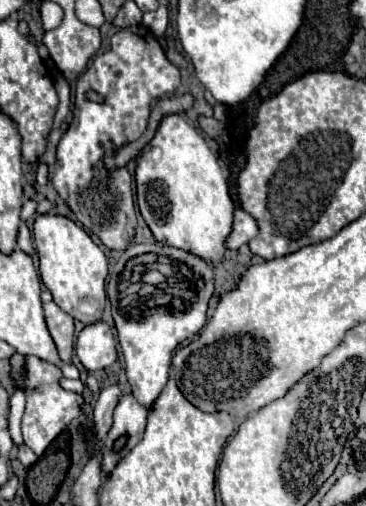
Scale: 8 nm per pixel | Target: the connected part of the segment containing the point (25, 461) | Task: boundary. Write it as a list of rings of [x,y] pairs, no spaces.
[[[23,444],[23,446],[19,446],[19,460],[21,460],[21,464],[25,468],[29,468],[29,466],[33,466],[37,462],[37,456],[35,456],[35,452],[29,446]]]

